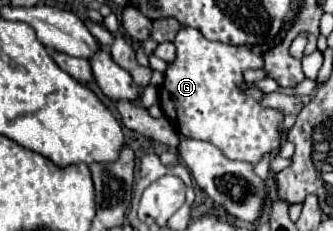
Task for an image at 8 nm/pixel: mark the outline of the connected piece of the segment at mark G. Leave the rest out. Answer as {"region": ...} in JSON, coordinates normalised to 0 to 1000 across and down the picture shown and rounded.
{"region":[[[547,117],[523,169],[529,195],[529,255],[505,281],[492,359],[474,377],[480,394],[480,463],[498,489],[498,506],[517,524],[535,576],[607,602],[637,628],[649,628],[685,688],[697,697],[745,697],[769,706],[793,662],[823,667],[841,641],[850,580],[829,567],[829,550],[847,532],[853,498],[829,472],[793,472],[781,463],[787,394],[769,377],[751,377],[733,411],[721,411],[715,368],[727,351],[733,299],[781,299],[787,247],[739,195],[673,195],[661,177],[625,177],[595,126]]]}

